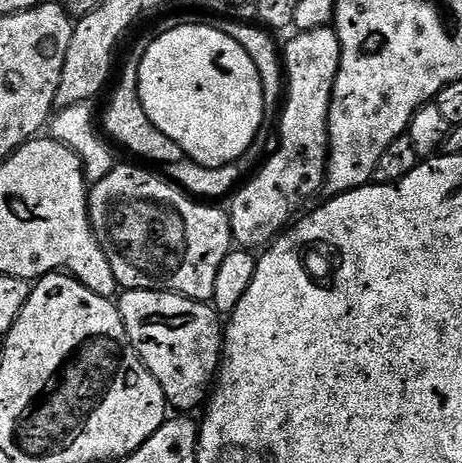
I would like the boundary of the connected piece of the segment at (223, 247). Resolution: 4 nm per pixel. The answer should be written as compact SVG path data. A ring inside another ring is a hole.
M114 165L113 170L92 183L89 190L89 223L107 256L107 264L111 264L111 272L115 272L118 287L122 291L165 290L196 302L212 303L219 264L223 264L235 246L228 213L222 207L220 210L217 206L204 206L188 198L179 187L152 174L149 171L152 169L137 166Z

